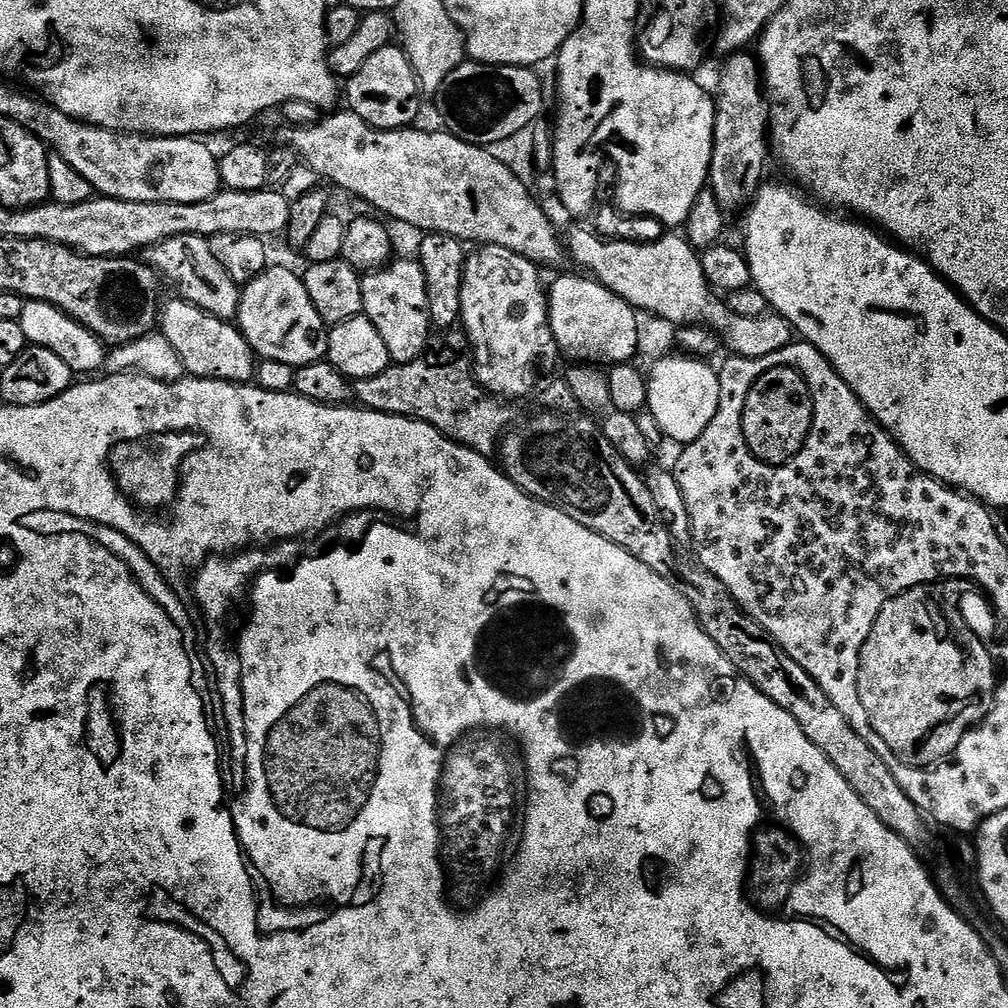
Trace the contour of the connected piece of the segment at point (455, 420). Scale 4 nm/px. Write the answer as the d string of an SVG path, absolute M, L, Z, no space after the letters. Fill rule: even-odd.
M448 330L440 334L437 340L435 337L419 360L393 364L374 378L355 381L354 400L359 407L369 408L372 412L388 412L392 416L409 416L411 420L426 422L451 438L455 444L472 448L478 454L489 458L497 455L498 445L506 431L503 408L505 405L497 397L485 392L477 382L468 336L462 330Z

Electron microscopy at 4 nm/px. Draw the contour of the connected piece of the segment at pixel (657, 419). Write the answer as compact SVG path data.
M669 354L663 359L657 359L651 366L652 373L647 373L648 381L648 403L646 412L652 415L654 423L660 427L660 432L668 440L673 440L677 446L693 444L710 426L710 421L714 419L714 414L718 414L718 398L720 397L720 373L715 367L711 368L711 363L700 358L693 358L689 355Z

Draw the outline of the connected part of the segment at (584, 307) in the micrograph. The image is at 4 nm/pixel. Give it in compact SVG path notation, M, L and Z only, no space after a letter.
M562 276L549 285L548 325L556 339L557 349L569 356L569 361L597 366L611 366L629 363L637 355L638 333L635 314L637 309L631 308L626 301L618 298L609 288L600 284L594 278L580 276Z

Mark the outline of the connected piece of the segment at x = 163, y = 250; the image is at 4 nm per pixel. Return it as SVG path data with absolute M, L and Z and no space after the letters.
M179 236L178 238L166 238L154 246L143 249L142 260L143 263L150 265L156 273L167 281L167 283L169 280L169 282L180 291L177 292L179 299L187 300L188 303L198 306L203 312L208 312L211 316L219 320L232 322L237 319L242 289L241 285L236 284L234 278L230 278L230 274L226 274L226 270L222 270L222 265L218 263L218 258L214 258L214 254L210 254L207 236Z

